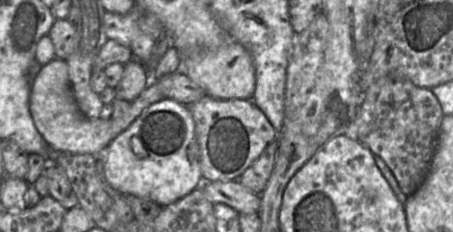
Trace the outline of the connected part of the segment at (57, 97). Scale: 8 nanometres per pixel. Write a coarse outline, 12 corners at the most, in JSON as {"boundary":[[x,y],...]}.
{"boundary":[[66,60],[32,77],[30,112],[56,153],[101,155],[164,98],[149,85],[121,118],[80,111]]}

